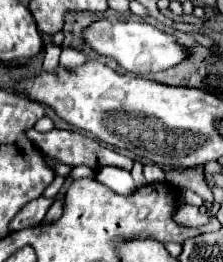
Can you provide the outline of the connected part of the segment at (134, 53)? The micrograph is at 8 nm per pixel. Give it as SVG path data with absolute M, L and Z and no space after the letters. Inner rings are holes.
M101 20L101 22L91 24L83 36L91 44L91 48L95 48L99 54L115 58L121 68L137 76L147 76L149 72L169 70L181 64L185 58L189 58L189 50L177 42L175 34L161 32L153 24L141 22L141 20L129 20L129 22Z

